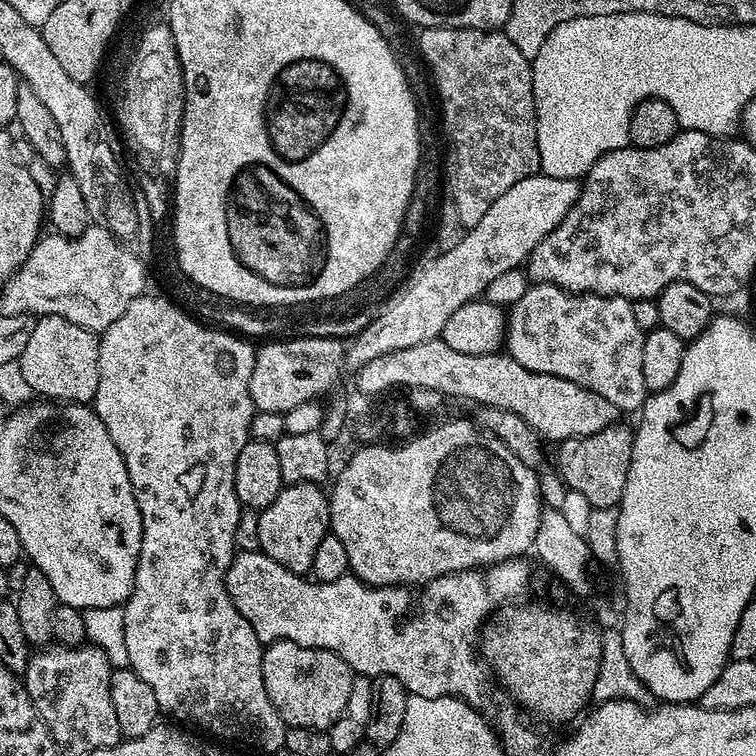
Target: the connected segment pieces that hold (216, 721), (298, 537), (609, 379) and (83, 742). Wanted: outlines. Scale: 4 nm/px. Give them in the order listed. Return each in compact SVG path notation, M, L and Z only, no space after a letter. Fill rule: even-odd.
M145 294L134 298L134 302L126 306L122 318L118 318L118 322L110 322L108 329L98 336L100 341L98 390L94 410L102 426L106 426L106 434L114 438L114 446L118 446L126 462L126 470L130 474L130 486L134 490L134 498L138 502L138 514L142 518L142 544L138 550L132 592L122 605L126 626L128 667L138 674L138 678L142 678L142 682L150 685L150 690L154 690L154 698L158 698L158 706L165 717L173 716L176 719L173 721L184 726L197 724L202 731L217 736L217 738L212 737L217 741L233 740L236 744L245 744L248 748L261 748L264 752L281 751L284 748L286 725L278 710L274 710L274 702L270 702L270 694L266 694L266 682L262 678L264 648L254 634L250 622L246 622L246 618L238 614L224 581L228 567L232 565L232 558L238 551L236 531L240 528L240 512L242 513L240 499L234 490L234 466L238 462L238 454L242 454L242 446L246 446L246 442L251 437L252 420L258 411L250 398L250 374L254 374L256 348L248 345L251 343L247 339L231 331L209 326L197 320L195 316L189 316L179 304L163 295L160 296Z
M318 484L287 485L280 489L270 506L259 509L257 516L260 516L256 520L259 551L286 566L286 570L307 573L314 562L318 542L330 532L330 500L325 489Z
M533 283L524 293L522 298L517 300L516 304L511 305L510 319L506 324L506 352L507 355L513 356L526 370L534 370L542 374L554 374L558 378L573 380L578 386L594 390L594 394L602 394L606 402L614 402L614 406L619 408L621 413L635 413L643 408L646 397L649 395L646 390L646 382L642 382L642 342L644 341L644 332L638 326L638 318L634 318L632 301L624 300L620 296L594 296L591 294L577 294L567 292L565 288L559 288L553 284Z
M48 646L37 652L40 653L31 657L30 664L33 669L45 668L44 684L49 692L48 708L56 712L54 732L60 739L58 747L61 753L68 754L72 744L78 751L90 754L99 748L113 748L120 743L122 737L116 727L114 702L110 702L110 678L114 669L108 663L104 651L95 646ZM79 688L84 696L72 696Z

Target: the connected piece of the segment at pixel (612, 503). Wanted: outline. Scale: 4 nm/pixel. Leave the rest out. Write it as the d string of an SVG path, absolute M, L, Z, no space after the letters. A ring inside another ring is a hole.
M617 422L598 430L598 434L581 436L579 440L561 440L556 452L556 464L564 479L564 488L583 494L593 508L617 507L626 490L626 478L630 474L632 457L631 427Z

